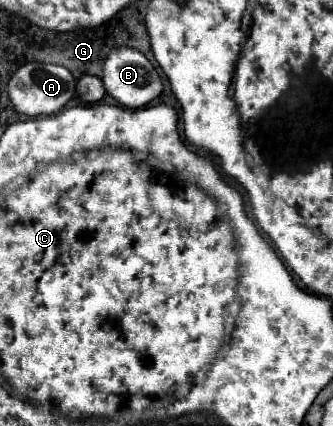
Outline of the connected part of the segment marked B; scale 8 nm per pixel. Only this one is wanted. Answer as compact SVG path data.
M116 47L110 51L110 55L104 61L102 81L108 95L112 95L122 107L128 107L128 109L140 109L148 105L152 99L156 99L164 91L162 77L154 69L154 65L140 51L130 47Z

